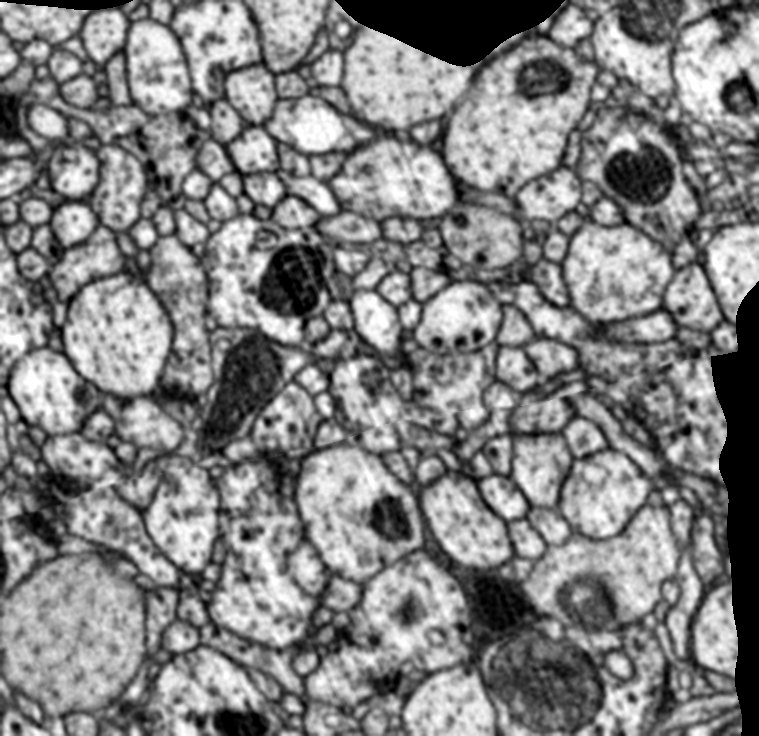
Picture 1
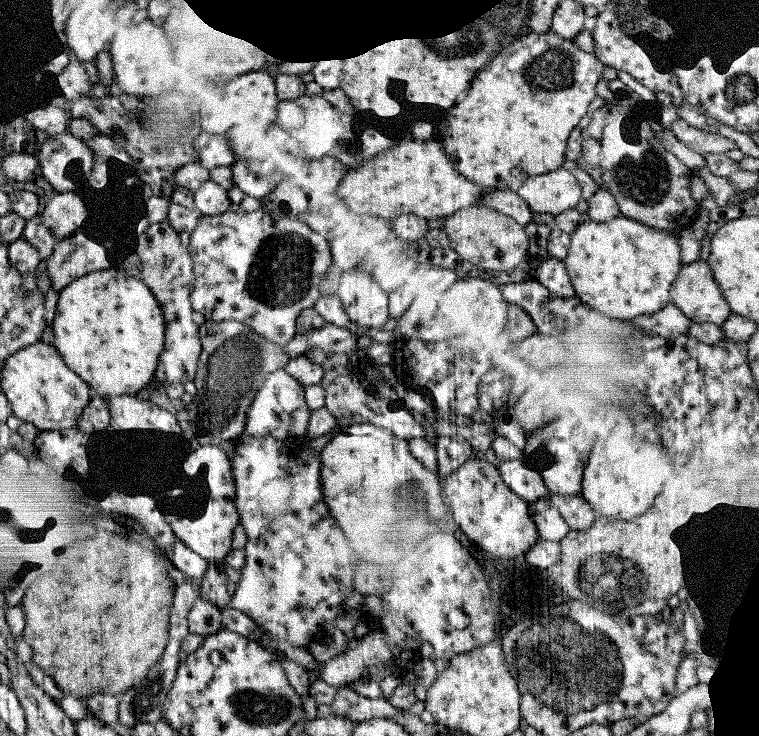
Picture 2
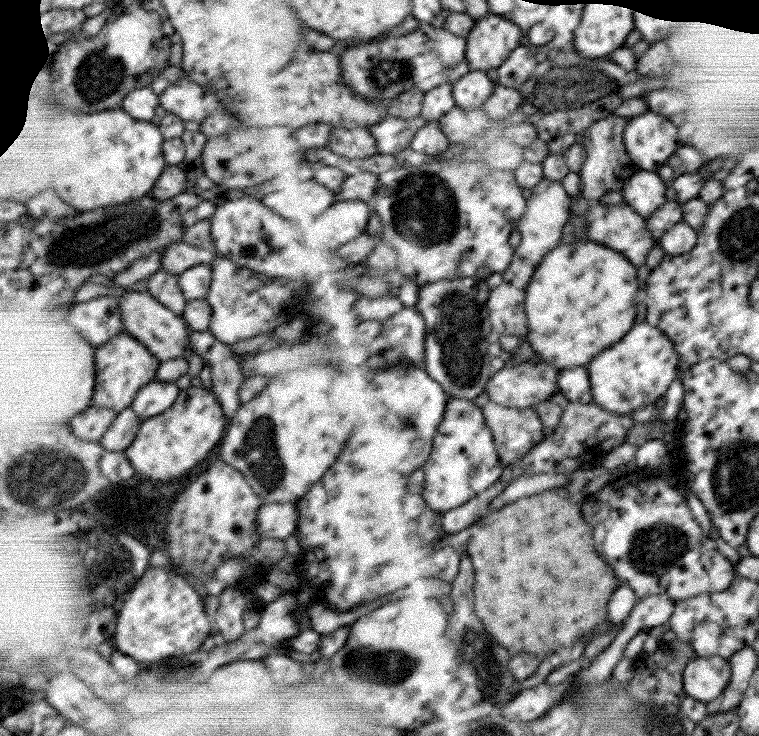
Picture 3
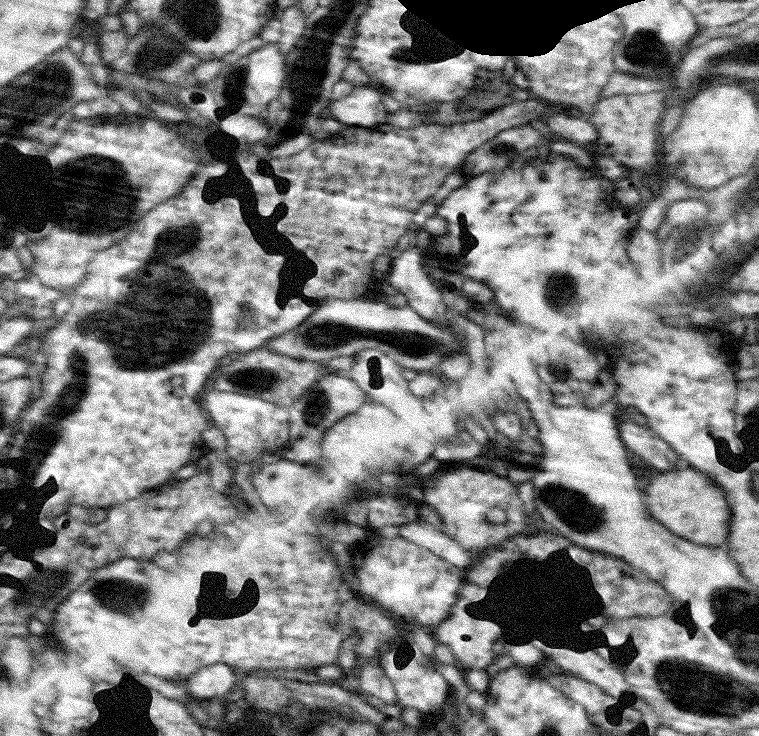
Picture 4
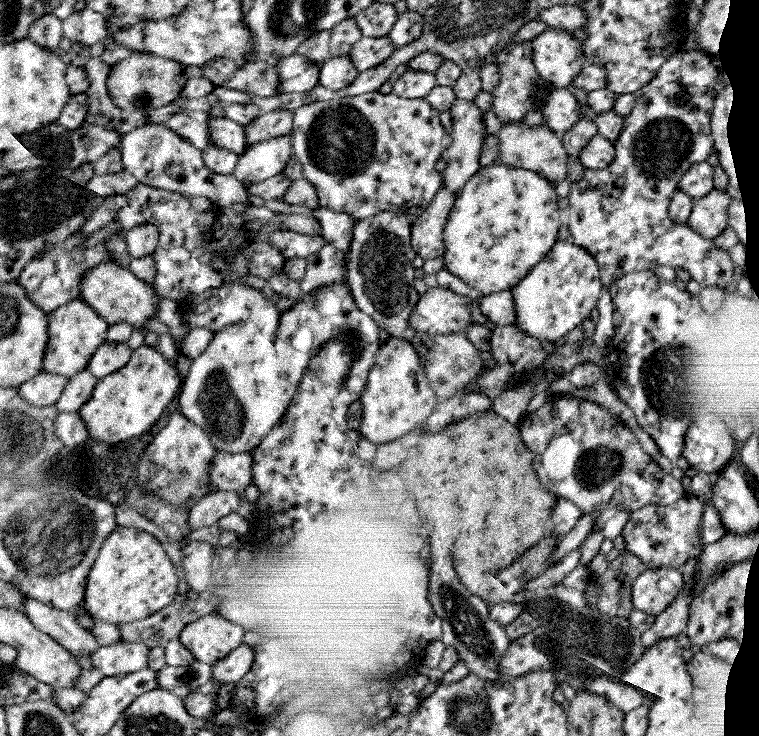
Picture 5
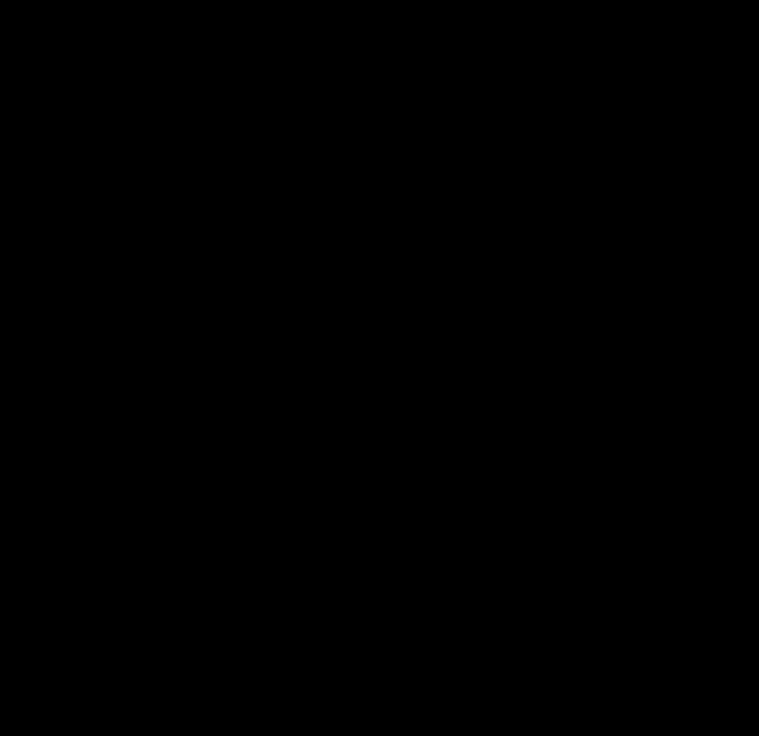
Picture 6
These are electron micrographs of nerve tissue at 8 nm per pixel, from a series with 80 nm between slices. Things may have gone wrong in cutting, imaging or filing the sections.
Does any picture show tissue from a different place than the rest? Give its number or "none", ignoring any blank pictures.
4

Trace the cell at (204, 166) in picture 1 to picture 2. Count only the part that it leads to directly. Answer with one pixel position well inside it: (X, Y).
(211, 151)

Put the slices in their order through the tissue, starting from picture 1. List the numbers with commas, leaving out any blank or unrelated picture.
1, 2, 3, 5

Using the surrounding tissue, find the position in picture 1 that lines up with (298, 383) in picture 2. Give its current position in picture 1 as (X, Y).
(309, 392)

